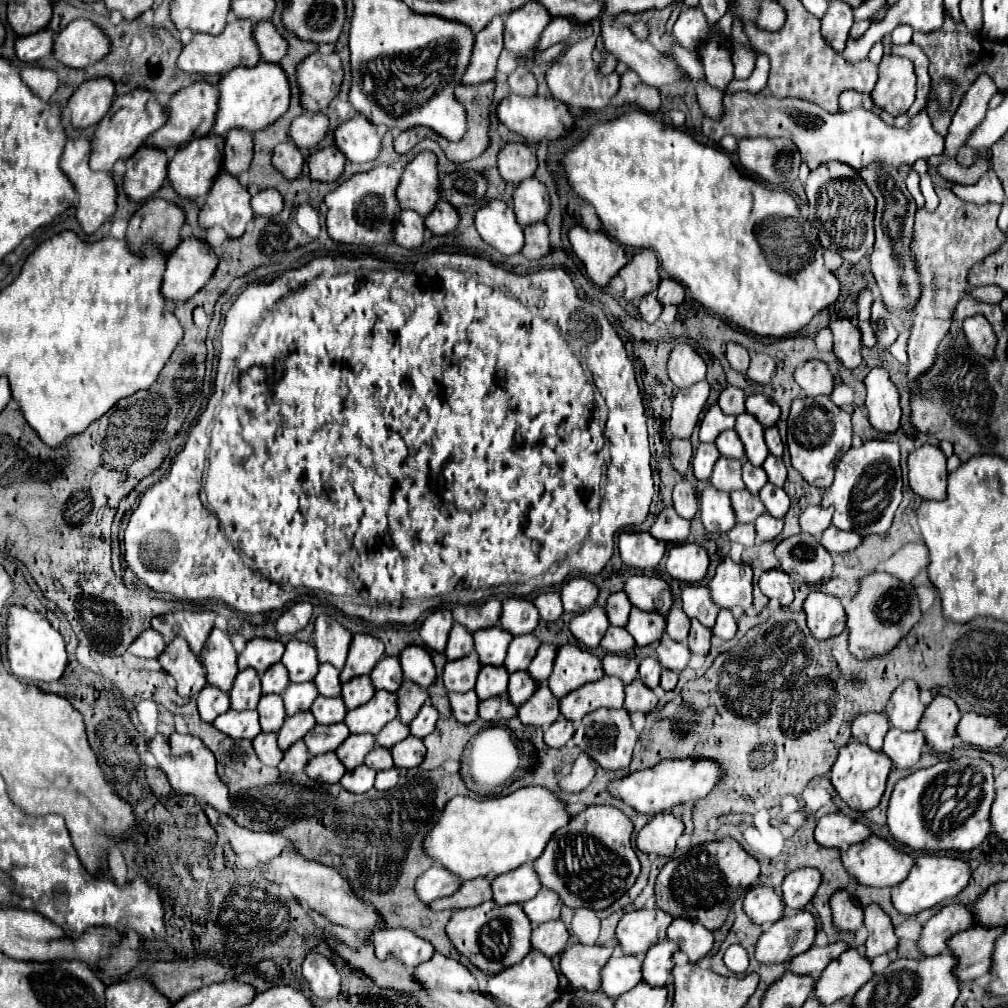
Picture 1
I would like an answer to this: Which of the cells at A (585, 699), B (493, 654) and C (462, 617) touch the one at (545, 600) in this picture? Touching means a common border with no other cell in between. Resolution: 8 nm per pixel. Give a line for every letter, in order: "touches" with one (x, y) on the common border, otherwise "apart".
A: apart
B: apart
C: apart

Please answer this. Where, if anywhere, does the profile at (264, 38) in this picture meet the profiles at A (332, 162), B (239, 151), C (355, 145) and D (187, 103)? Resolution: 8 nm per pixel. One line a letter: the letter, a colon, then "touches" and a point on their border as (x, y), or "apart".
A: apart
B: apart
C: apart
D: apart

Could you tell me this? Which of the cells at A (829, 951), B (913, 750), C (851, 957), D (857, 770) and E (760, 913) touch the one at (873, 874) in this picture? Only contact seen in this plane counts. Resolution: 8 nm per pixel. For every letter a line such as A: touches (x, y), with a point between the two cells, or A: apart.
A: apart
B: apart
C: apart
D: apart
E: apart

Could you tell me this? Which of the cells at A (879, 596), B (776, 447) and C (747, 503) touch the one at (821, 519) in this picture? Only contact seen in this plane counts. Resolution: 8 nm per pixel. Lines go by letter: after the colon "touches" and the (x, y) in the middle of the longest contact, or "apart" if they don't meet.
A: apart
B: apart
C: apart

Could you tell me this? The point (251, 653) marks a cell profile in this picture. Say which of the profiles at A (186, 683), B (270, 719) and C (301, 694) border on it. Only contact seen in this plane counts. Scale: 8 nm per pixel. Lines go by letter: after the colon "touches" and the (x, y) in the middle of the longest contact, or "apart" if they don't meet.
A: apart
B: apart
C: apart

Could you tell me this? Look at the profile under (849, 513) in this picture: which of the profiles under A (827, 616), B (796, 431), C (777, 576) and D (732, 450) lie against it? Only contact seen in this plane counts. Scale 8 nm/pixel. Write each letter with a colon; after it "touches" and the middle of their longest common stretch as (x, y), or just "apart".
A: apart
B: touches (835, 468)
C: apart
D: apart

